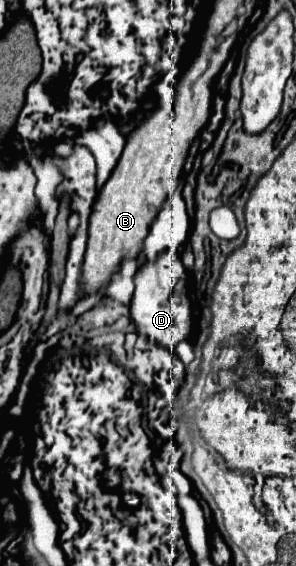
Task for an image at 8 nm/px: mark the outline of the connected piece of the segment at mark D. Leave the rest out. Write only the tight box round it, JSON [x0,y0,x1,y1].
[130,251,192,353]

